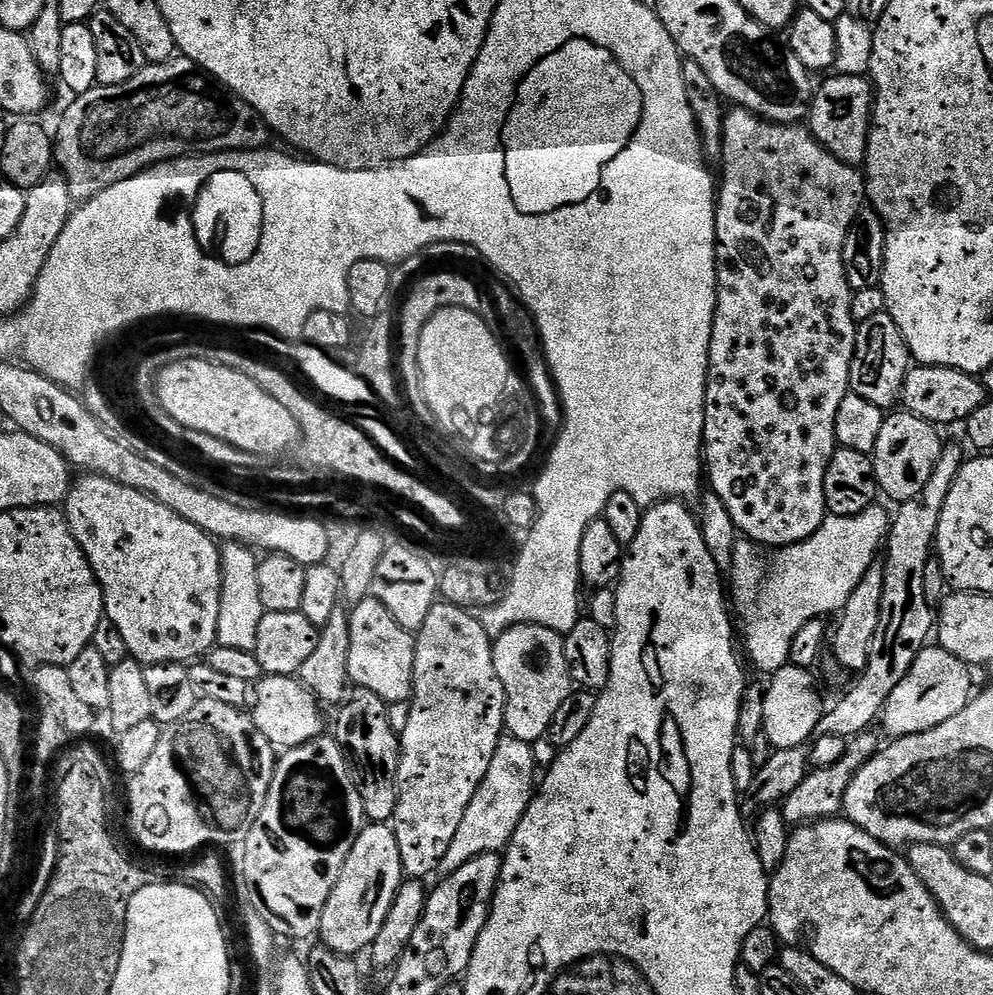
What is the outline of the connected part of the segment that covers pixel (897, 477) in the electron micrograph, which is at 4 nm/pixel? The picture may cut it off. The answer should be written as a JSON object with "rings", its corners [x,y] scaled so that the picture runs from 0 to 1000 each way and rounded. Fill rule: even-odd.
{"rings":[[[909,412],[891,417],[884,448],[880,448],[876,456],[884,488],[891,499],[909,505],[928,496],[928,491],[937,484],[937,476],[941,476],[941,468],[945,468],[949,441],[943,434],[946,434],[944,427]]]}

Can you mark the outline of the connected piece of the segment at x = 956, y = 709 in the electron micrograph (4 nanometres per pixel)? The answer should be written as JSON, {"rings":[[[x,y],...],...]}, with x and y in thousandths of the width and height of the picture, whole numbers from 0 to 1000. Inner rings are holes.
{"rings":[[[946,649],[931,650],[922,661],[915,675],[900,691],[890,715],[885,720],[885,727],[895,736],[895,741],[905,742],[916,738],[928,738],[933,734],[941,734],[941,730],[949,730],[949,726],[966,718],[976,704],[980,703],[980,672],[971,667],[961,657],[957,657]]]}

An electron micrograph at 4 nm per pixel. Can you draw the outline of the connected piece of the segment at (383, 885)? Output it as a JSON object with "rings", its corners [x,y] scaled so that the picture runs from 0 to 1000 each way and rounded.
{"rings":[[[387,826],[372,827],[365,838],[361,838],[361,846],[356,846],[348,862],[348,870],[344,870],[344,878],[328,907],[328,915],[324,915],[320,941],[326,944],[323,945],[325,952],[339,957],[341,961],[355,963],[362,962],[366,953],[367,956],[374,954],[408,883],[398,835]]]}

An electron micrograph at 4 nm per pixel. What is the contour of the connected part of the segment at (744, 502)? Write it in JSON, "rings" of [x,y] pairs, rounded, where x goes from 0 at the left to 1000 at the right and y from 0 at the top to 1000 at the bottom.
{"rings":[[[738,108],[729,118],[729,143],[727,160],[729,159],[729,182],[723,185],[723,200],[721,203],[721,315],[717,325],[715,336],[715,352],[713,353],[713,383],[711,384],[711,396],[709,397],[709,449],[707,451],[707,466],[711,471],[711,482],[715,485],[715,493],[727,503],[728,508],[734,513],[738,521],[739,529],[746,540],[752,541],[762,549],[770,552],[784,553],[795,551],[809,543],[814,543],[829,529],[832,522],[830,510],[830,481],[832,480],[832,468],[844,449],[842,445],[842,421],[844,420],[844,408],[848,408],[848,400],[856,396],[854,381],[856,380],[856,368],[862,351],[862,321],[858,318],[858,288],[854,285],[852,271],[848,263],[848,251],[852,243],[852,235],[856,227],[862,222],[862,216],[868,212],[868,206],[872,201],[872,181],[859,166],[840,159],[840,155],[833,153],[820,138],[813,128],[806,125],[780,125],[778,121],[771,121],[768,117],[761,117],[750,109]]]}

